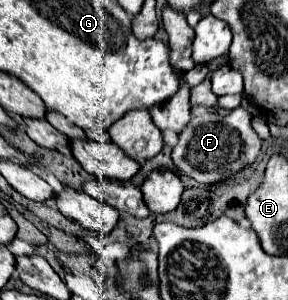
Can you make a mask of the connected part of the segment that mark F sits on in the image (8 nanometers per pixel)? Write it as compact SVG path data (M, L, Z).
M195 105L193 117L189 125L179 133L179 143L175 145L171 157L177 171L195 179L197 183L211 185L251 165L259 151L261 151L261 139L253 131L251 115L245 109L237 107L223 117L217 113L217 105L213 107Z

